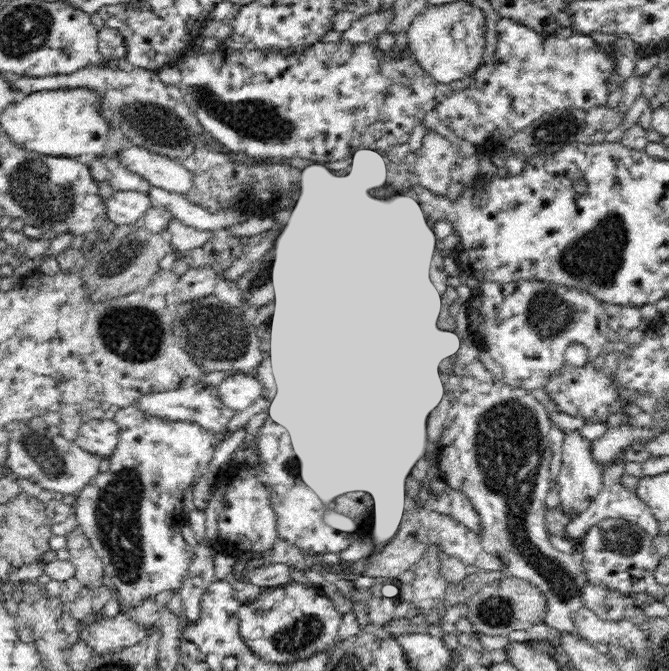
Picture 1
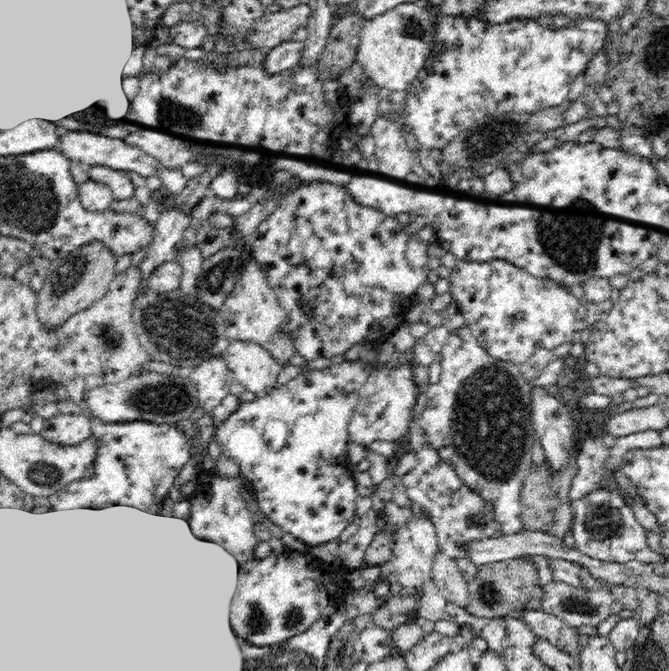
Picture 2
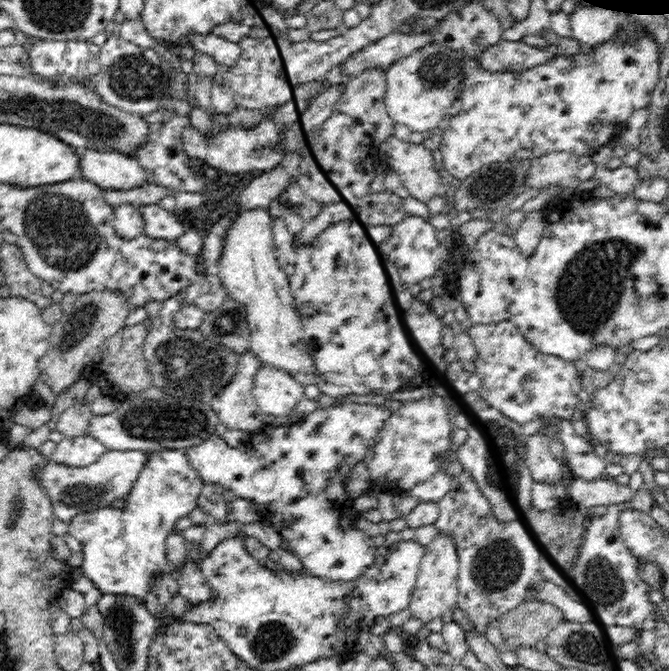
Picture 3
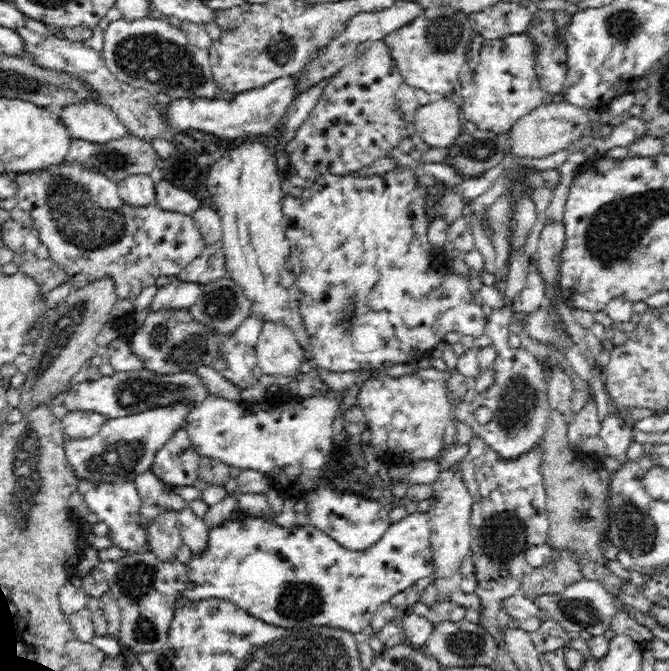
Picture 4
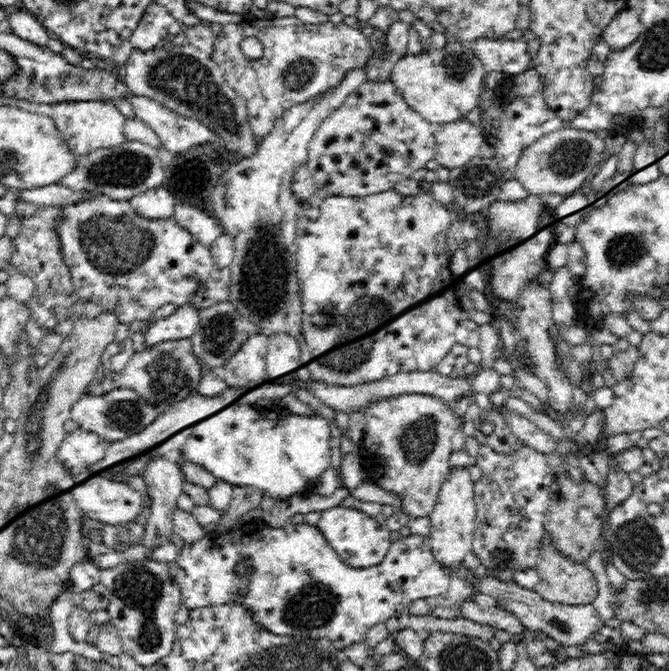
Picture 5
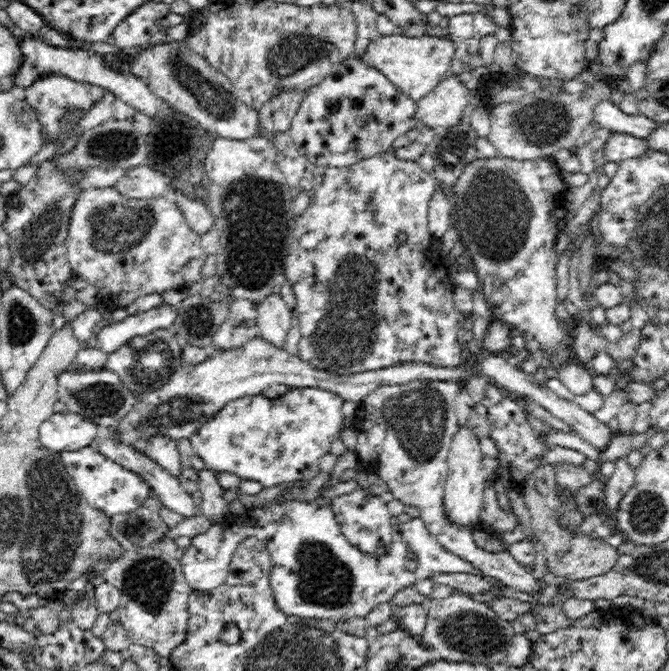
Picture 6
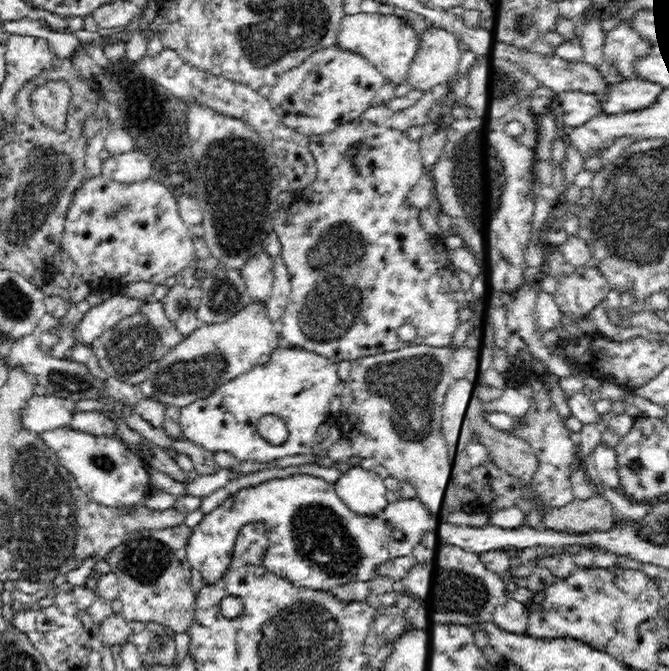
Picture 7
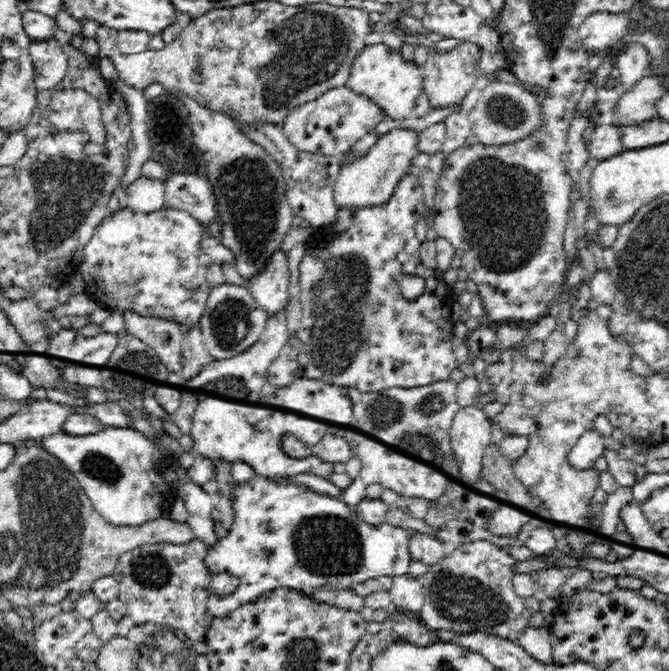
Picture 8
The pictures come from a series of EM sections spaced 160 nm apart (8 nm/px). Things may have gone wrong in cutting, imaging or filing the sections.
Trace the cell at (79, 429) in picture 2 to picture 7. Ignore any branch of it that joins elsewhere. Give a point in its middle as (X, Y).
(46, 413)

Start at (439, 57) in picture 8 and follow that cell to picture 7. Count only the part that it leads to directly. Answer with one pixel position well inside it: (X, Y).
(436, 62)

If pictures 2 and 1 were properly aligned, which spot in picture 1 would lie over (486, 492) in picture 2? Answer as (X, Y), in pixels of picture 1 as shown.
(508, 508)

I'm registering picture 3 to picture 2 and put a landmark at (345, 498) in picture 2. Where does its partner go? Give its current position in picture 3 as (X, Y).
(360, 538)

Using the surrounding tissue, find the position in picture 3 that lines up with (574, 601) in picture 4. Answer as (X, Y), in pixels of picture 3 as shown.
(570, 633)

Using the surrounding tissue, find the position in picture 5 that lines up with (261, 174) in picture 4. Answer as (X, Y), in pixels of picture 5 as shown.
(272, 195)

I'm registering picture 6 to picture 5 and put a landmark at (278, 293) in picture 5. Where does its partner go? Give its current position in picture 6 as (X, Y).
(268, 270)

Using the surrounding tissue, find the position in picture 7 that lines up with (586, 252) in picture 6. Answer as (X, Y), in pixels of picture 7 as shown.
(554, 216)

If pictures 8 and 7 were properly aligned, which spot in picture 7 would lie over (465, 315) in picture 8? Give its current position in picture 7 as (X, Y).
(463, 280)

